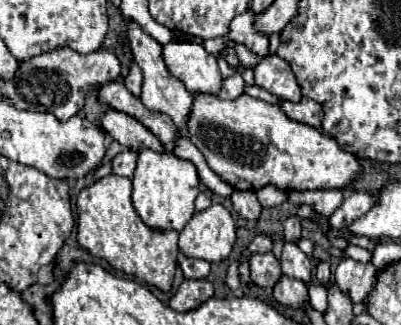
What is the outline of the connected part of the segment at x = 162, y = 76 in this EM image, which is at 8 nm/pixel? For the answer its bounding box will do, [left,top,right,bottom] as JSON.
[126,22,192,136]

